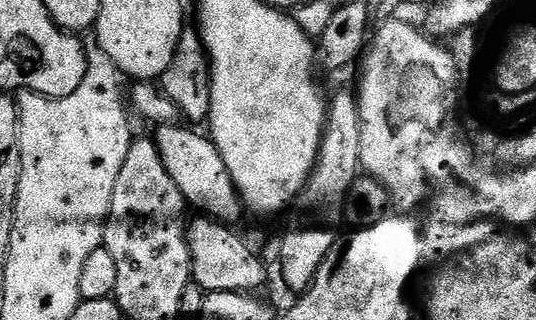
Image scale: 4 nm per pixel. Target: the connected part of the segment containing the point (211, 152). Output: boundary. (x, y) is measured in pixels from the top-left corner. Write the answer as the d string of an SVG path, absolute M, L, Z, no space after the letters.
M180 123L162 125L155 130L154 140L162 155L162 163L166 171L170 171L170 179L178 183L178 191L182 191L185 202L192 205L205 217L221 223L236 223L242 214L240 192L236 189L234 179L230 179L230 171L226 171L226 163L222 163L222 155L218 155L218 147L211 136L195 133L192 129L183 129Z

